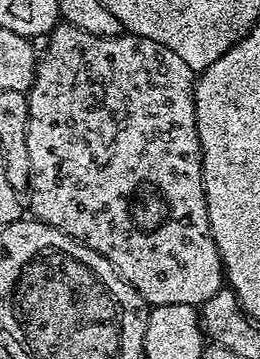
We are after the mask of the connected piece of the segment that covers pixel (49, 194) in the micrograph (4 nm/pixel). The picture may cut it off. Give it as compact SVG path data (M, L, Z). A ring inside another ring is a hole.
M59 24L50 31L48 35L50 43L46 46L46 51L41 51L40 57L36 62L34 72L34 82L30 85L28 97L28 154L30 156L30 185L28 187L28 195L30 194L30 206L28 202L28 210L31 210L33 217L37 221L55 226L60 232L64 232L68 237L75 238L78 242L83 242L88 248L92 248L96 252L100 252L100 256L104 256L104 260L108 260L108 264L112 264L116 268L116 272L124 280L128 280L128 284L132 284L132 288L136 288L136 292L140 292L140 296L151 307L163 306L164 304L188 304L189 306L198 308L203 302L212 300L212 296L216 296L216 292L224 289L224 271L222 269L222 257L214 243L214 237L210 231L210 220L208 218L208 204L206 203L206 193L204 192L204 176L202 175L202 144L198 135L196 122L196 104L194 103L194 83L196 81L195 71L188 68L188 64L184 64L184 60L180 60L180 56L176 56L176 52L172 52L172 48L164 48L164 44L156 44L156 40L144 40L138 38L134 34L121 33L116 38L101 38L100 36L88 36L88 32L80 32L80 28L72 28L65 24Z

